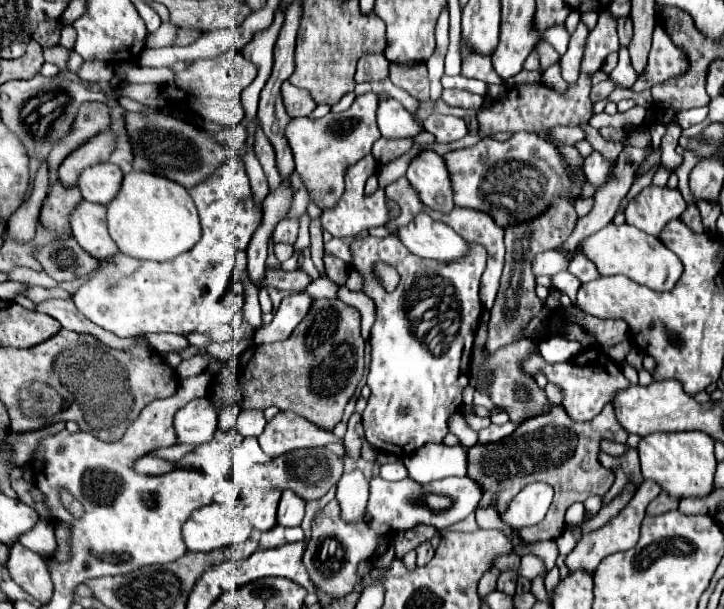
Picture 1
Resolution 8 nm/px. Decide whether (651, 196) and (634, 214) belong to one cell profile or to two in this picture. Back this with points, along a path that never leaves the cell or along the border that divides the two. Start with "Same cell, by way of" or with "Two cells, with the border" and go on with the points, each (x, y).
Same cell, by way of (643, 224)

